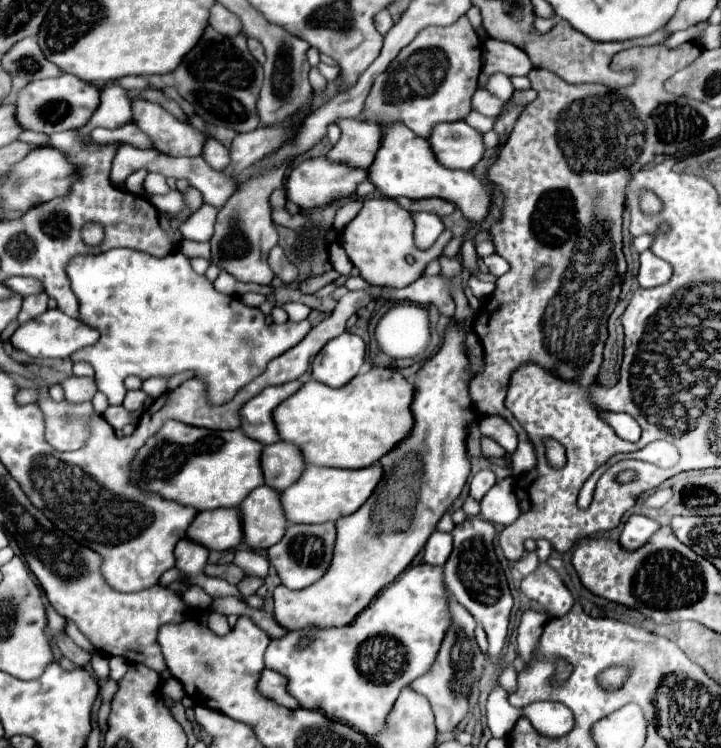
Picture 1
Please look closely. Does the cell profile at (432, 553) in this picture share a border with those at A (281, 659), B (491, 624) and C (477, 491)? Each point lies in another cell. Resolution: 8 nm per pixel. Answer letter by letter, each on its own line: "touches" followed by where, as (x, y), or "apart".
A: touches (433, 564)
B: touches (451, 550)
C: apart

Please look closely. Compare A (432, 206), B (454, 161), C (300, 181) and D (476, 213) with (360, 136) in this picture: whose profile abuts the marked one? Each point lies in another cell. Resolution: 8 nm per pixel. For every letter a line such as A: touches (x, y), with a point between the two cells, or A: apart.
A: apart
B: apart
C: touches (345, 163)
D: touches (379, 147)

